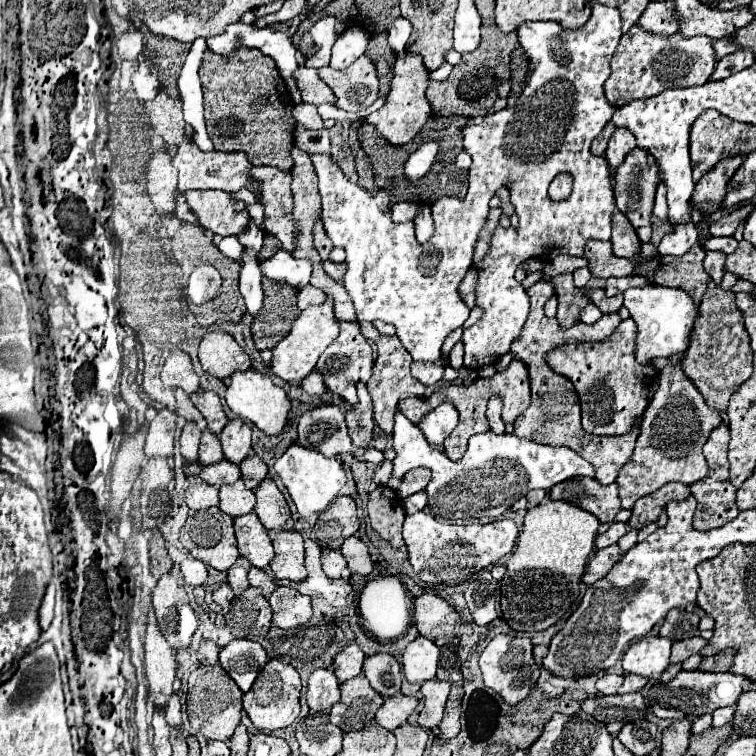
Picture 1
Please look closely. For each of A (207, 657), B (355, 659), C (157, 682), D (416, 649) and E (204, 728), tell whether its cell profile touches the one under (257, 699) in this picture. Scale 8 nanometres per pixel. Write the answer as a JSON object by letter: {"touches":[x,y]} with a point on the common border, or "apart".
{"A":"apart","B":"apart","C":"apart","D":"apart","E":{"touches":[241,702]}}

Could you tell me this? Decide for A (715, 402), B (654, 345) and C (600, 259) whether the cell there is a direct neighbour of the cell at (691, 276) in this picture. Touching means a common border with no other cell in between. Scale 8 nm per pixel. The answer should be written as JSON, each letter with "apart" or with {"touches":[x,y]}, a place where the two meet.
{"A":{"touches":[704,292]},"B":{"touches":[676,287]},"C":{"touches":[637,264]}}

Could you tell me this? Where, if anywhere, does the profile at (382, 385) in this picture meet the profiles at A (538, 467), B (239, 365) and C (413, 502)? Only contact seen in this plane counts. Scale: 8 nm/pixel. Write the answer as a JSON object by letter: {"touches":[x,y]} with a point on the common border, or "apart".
{"A":{"touches":[394,422]},"B":"apart","C":"apart"}

